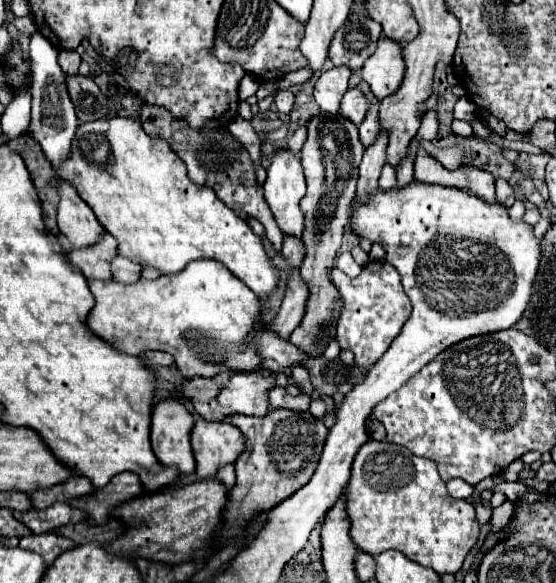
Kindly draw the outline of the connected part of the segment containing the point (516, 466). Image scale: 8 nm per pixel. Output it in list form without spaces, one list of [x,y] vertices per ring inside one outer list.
[[[516,460],[516,462],[512,462],[500,476],[506,480],[506,482],[516,482],[518,480],[518,472],[524,468],[524,464],[522,464],[522,460]]]

